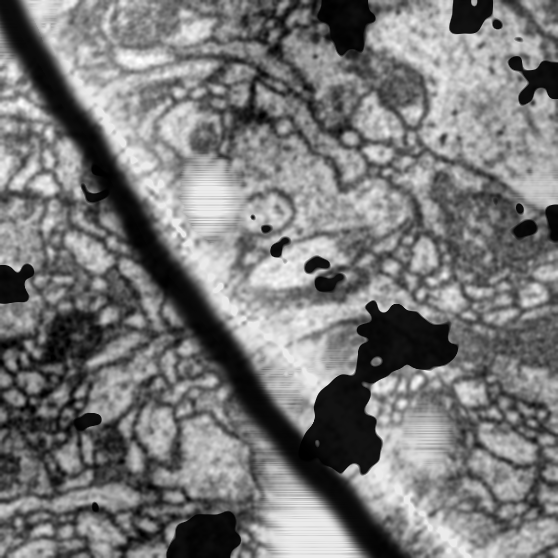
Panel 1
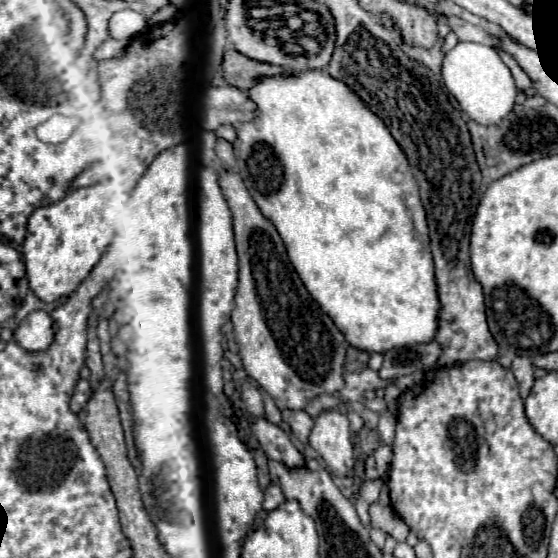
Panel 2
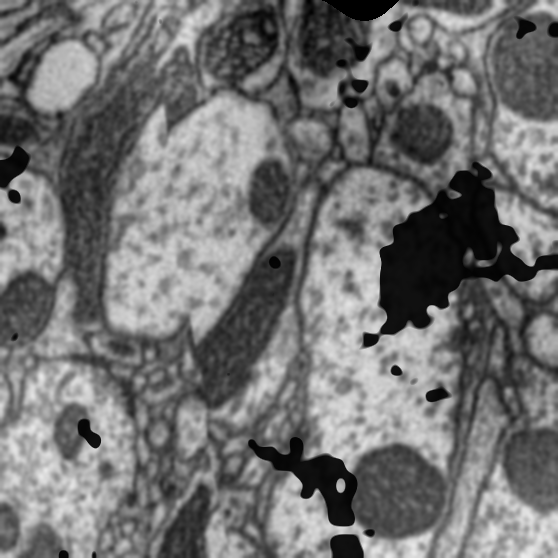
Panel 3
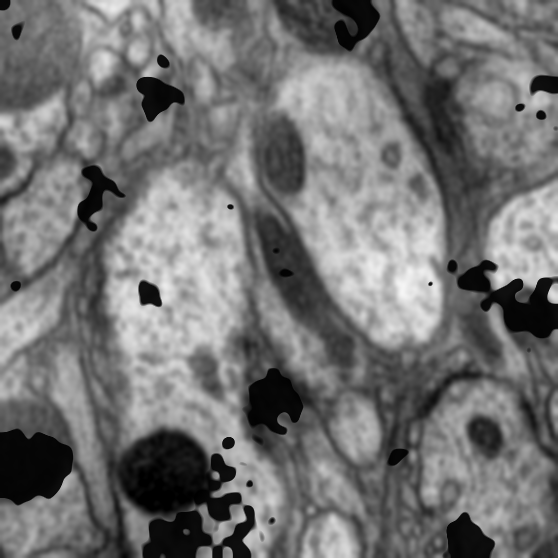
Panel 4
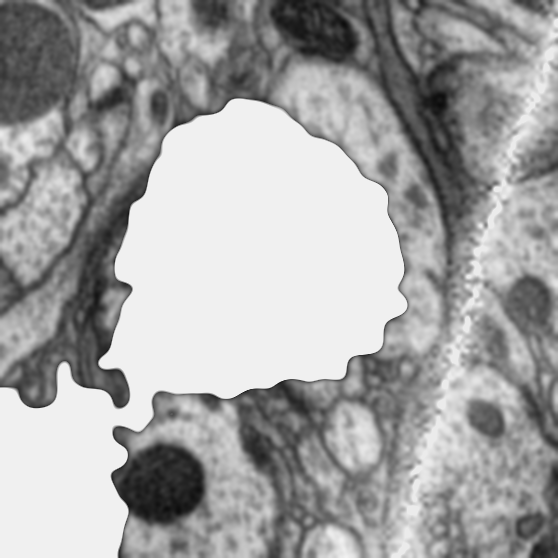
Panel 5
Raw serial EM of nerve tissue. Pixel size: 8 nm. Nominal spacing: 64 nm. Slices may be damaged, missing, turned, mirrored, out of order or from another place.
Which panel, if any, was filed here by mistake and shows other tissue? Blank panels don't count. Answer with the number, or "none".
1

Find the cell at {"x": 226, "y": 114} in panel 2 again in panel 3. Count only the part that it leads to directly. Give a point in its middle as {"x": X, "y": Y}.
{"x": 313, "y": 139}

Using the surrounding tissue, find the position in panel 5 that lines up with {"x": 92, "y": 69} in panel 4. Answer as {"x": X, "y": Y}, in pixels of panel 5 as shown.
{"x": 89, "y": 81}

